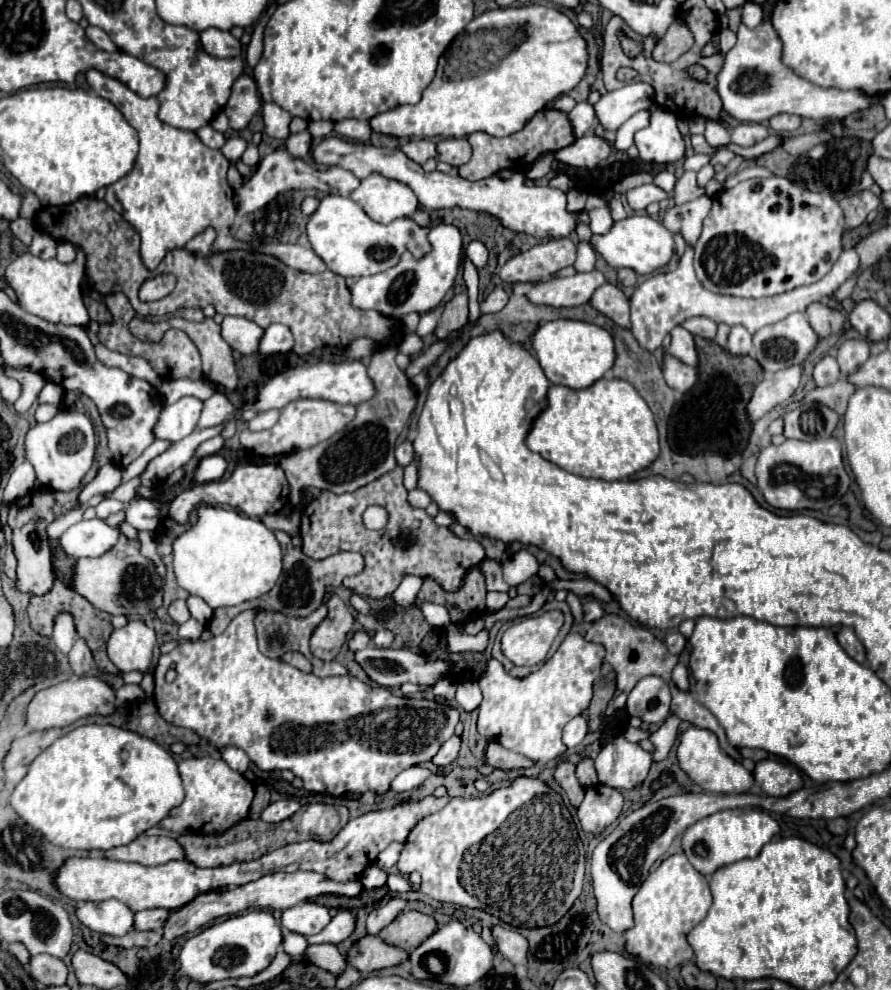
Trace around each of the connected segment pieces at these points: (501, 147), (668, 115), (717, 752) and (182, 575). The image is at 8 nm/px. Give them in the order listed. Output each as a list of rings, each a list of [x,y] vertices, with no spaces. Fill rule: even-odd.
[[[540,110],[534,114],[534,118],[516,134],[510,134],[506,138],[494,138],[484,132],[474,132],[468,136],[468,142],[472,146],[472,158],[458,168],[458,174],[468,180],[482,180],[498,174],[500,170],[518,170],[528,172],[532,164],[546,152],[558,152],[560,148],[566,148],[574,142],[574,132],[568,116],[560,110]]]
[[[656,108],[650,116],[650,126],[642,128],[634,136],[634,144],[640,150],[640,158],[656,164],[674,164],[684,158],[686,146],[678,130],[676,116],[664,108]]]
[[[690,726],[686,732],[680,734],[680,744],[678,744],[678,750],[676,750],[676,758],[678,758],[678,766],[688,774],[688,778],[694,780],[706,792],[742,794],[742,792],[748,792],[754,784],[752,772],[748,772],[742,764],[732,760],[730,756],[726,756],[718,746],[716,734],[710,732],[710,730],[704,730],[704,728]]]
[[[200,506],[196,510],[196,522],[172,546],[178,586],[188,594],[200,596],[210,608],[254,600],[270,592],[282,572],[282,550],[274,532],[258,518],[250,518],[232,508]]]

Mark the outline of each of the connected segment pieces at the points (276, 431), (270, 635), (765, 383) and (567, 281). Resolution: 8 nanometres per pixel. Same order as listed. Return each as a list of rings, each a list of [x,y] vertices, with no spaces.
[[[310,398],[294,400],[292,404],[282,408],[280,420],[272,428],[260,430],[260,432],[244,430],[240,434],[240,444],[244,448],[248,448],[250,452],[254,452],[256,456],[262,456],[262,458],[290,454],[296,450],[312,448],[312,446],[332,438],[336,432],[340,432],[352,420],[352,416],[356,416],[356,410],[350,404],[342,406],[342,404],[332,404],[328,400],[310,400]]]
[[[326,606],[312,612],[312,616],[306,616],[304,620],[280,616],[278,612],[260,612],[256,616],[260,652],[268,658],[280,658],[290,650],[298,650],[306,658],[312,658],[308,640],[314,628],[326,618],[326,614]]]
[[[794,364],[790,368],[784,368],[768,378],[764,378],[756,386],[754,396],[748,404],[748,418],[752,422],[756,422],[774,406],[788,402],[792,398],[792,394],[796,392],[796,388],[800,386],[802,370],[804,370],[804,364]]]
[[[598,270],[584,272],[584,274],[574,274],[570,278],[552,278],[544,280],[540,284],[534,284],[532,290],[528,292],[530,302],[534,304],[546,304],[552,308],[572,308],[572,306],[582,306],[586,304],[596,288],[604,284],[604,274]]]

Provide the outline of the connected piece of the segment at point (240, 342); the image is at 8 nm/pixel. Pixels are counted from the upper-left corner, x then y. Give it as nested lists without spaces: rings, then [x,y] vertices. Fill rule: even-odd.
[[[226,316],[222,322],[222,338],[230,344],[232,350],[240,354],[258,352],[258,344],[264,336],[264,328],[256,322],[240,316]]]

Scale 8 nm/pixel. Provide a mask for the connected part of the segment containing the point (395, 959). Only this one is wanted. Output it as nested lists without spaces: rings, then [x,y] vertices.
[[[366,936],[352,946],[348,952],[348,964],[358,968],[362,974],[398,966],[400,962],[408,960],[408,952],[396,946],[386,944],[378,936]]]

